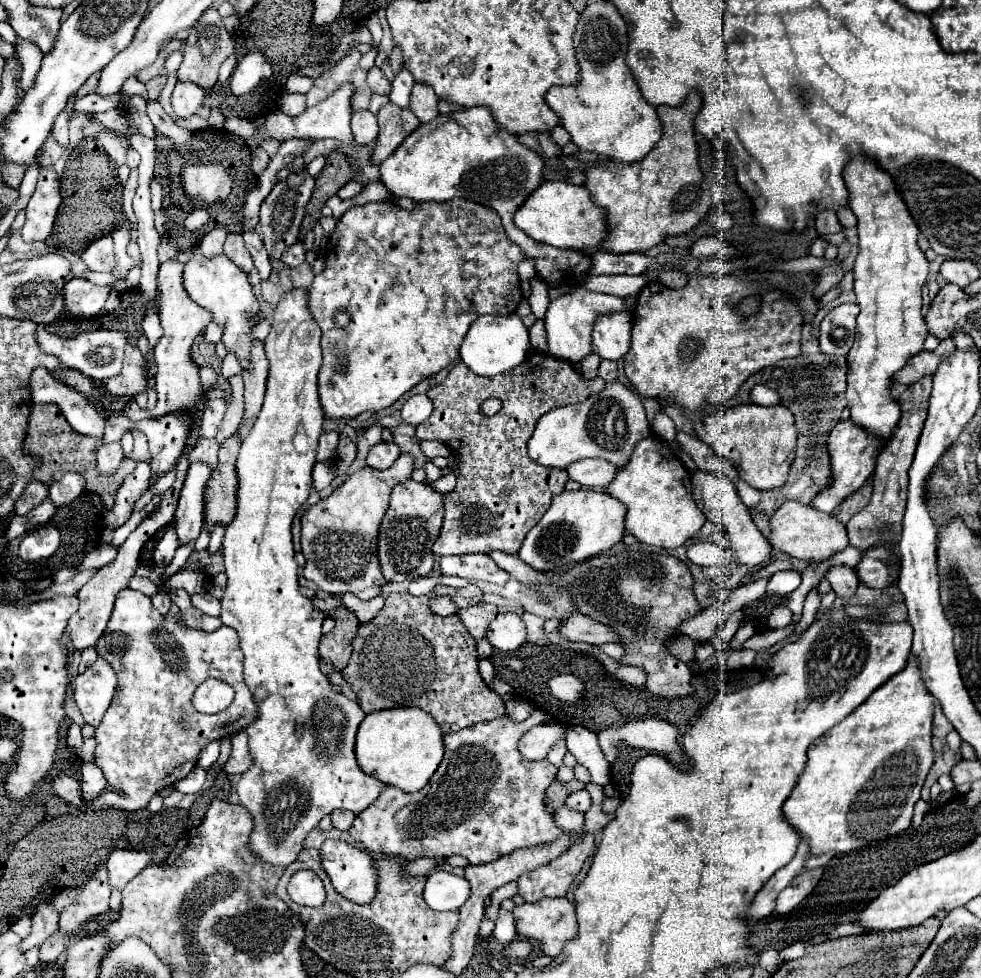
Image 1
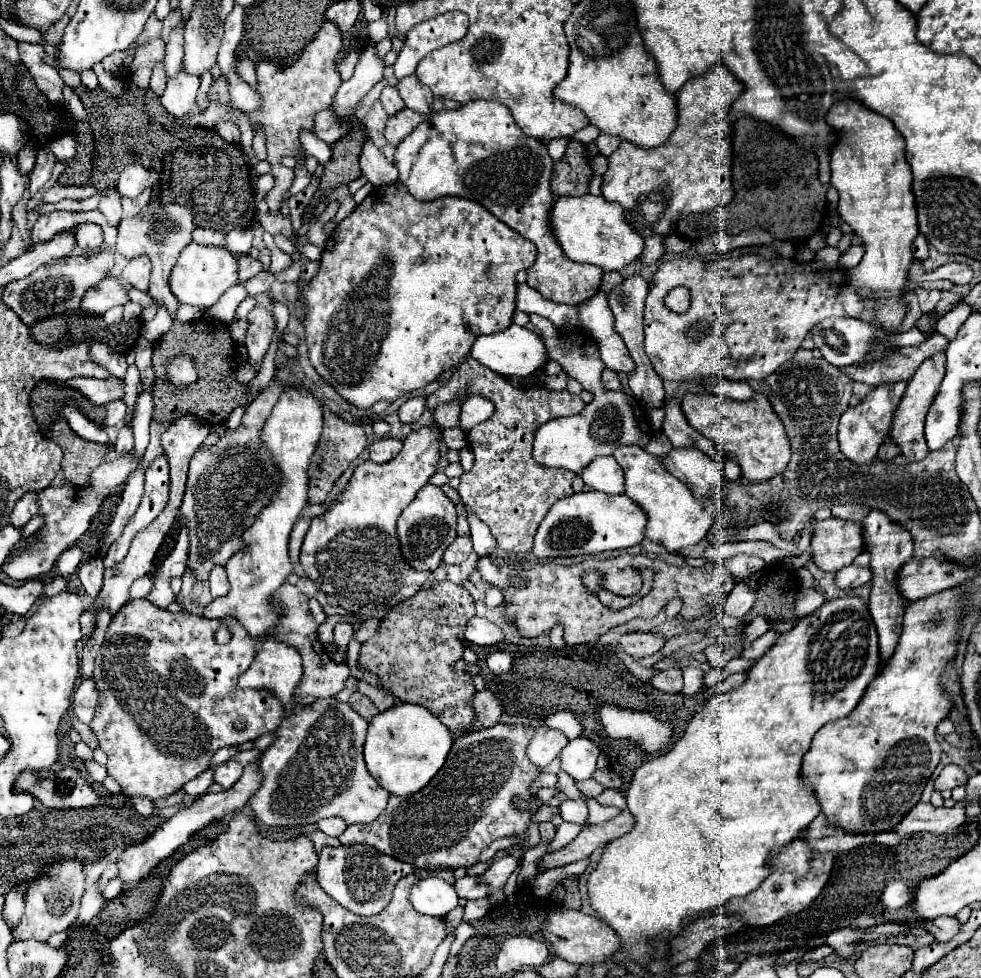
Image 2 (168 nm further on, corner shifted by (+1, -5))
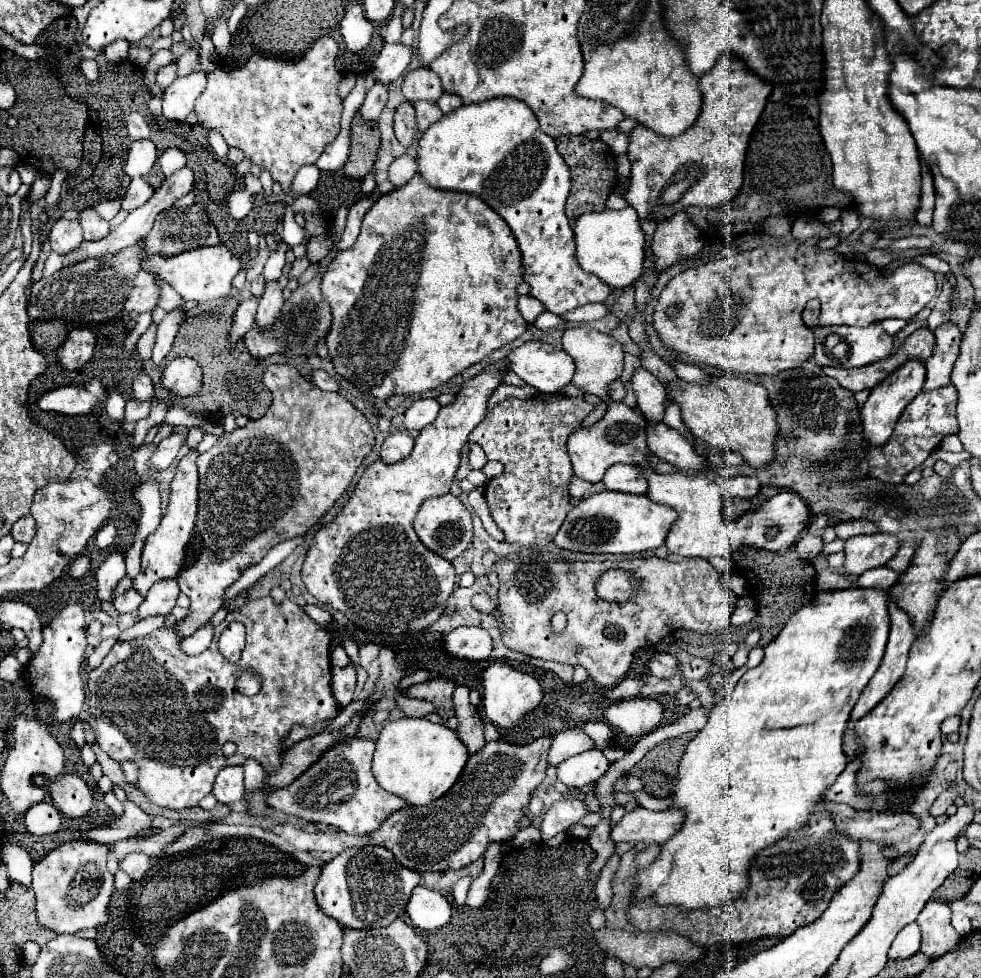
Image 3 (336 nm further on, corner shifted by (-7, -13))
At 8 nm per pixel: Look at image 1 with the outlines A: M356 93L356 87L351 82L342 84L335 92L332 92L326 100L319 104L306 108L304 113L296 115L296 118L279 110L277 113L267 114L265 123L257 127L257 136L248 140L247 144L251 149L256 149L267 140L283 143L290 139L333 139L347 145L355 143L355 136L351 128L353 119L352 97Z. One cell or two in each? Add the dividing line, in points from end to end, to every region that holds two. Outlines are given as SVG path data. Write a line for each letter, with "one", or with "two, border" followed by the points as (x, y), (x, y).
A: one

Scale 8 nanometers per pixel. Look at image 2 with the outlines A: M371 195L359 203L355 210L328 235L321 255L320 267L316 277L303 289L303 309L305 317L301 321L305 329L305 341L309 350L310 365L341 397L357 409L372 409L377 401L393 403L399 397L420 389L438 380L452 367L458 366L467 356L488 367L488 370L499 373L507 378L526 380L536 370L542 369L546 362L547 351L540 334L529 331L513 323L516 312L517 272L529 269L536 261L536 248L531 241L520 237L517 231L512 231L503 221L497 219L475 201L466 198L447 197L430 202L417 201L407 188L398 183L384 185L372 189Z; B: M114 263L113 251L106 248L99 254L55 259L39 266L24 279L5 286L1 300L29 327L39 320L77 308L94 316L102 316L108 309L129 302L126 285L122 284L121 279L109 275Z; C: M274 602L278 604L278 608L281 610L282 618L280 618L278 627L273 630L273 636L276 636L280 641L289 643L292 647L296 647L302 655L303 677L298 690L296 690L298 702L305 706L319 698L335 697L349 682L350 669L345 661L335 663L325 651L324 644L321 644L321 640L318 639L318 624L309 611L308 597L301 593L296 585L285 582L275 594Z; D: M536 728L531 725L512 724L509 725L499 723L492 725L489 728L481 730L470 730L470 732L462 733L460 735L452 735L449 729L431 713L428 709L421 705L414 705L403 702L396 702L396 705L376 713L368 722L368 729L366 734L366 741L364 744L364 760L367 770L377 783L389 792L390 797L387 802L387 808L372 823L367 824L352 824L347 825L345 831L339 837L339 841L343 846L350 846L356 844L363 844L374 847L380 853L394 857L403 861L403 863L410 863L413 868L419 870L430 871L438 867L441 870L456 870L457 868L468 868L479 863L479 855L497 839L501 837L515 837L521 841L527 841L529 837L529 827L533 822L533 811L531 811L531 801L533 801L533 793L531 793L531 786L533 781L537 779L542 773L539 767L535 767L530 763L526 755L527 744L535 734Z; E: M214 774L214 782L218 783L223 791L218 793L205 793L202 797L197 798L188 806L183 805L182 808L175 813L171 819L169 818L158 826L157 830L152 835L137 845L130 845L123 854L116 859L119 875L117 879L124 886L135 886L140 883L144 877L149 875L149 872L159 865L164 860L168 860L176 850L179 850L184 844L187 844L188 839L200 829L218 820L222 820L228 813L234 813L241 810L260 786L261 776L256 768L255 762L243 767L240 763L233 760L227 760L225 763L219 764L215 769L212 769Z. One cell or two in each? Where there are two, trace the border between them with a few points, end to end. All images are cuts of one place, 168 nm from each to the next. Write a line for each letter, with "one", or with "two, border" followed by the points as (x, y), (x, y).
A: two, border (512, 322), (501, 330), (480, 334), (471, 343), (470, 355)
B: two, border (108, 275), (89, 286), (83, 292), (79, 298), (79, 307)
C: one
D: two, border (455, 735), (444, 763), (421, 788), (406, 797), (394, 793), (390, 794)
E: two, border (244, 767), (240, 777), (229, 788), (224, 790)

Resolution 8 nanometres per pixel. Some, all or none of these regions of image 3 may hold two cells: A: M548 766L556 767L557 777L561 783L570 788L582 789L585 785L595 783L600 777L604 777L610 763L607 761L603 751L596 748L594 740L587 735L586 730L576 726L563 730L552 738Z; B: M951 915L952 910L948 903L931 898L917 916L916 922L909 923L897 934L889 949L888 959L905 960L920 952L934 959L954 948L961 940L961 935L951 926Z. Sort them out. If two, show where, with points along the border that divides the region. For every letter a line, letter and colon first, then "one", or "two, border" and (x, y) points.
A: two, border (596, 748), (590, 748), (578, 754), (568, 756), (556, 767)
B: two, border (916, 921), (921, 932), (921, 951)

